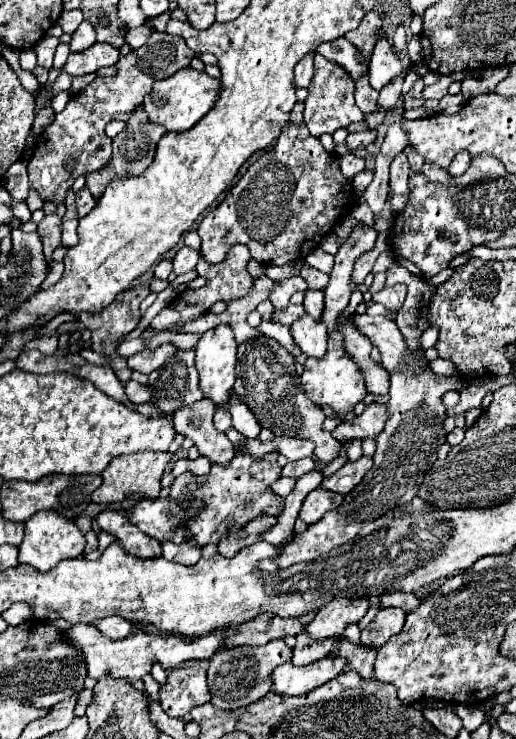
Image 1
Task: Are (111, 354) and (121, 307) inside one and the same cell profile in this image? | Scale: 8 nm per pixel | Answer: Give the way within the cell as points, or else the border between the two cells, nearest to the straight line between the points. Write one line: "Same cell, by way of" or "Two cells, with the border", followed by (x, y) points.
Same cell, by way of (114, 331)

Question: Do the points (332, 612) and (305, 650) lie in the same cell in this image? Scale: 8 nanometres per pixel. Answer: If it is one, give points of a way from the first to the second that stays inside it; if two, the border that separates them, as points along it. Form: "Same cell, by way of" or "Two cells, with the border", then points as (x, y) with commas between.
Two cells, with the border (305, 631), (307, 632), (307, 635), (310, 635), (312, 638), (315, 638), (316, 640), (327, 640), (328, 638), (337, 637), (340, 638)

